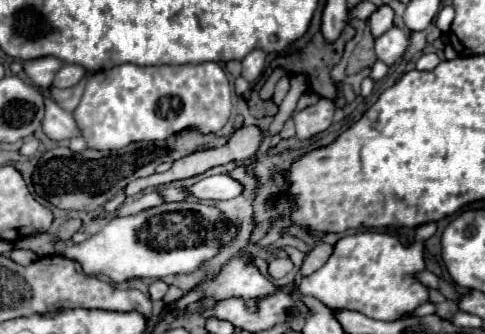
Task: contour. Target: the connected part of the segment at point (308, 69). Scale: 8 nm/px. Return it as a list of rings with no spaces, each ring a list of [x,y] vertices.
[[[350,23],[344,27],[344,31],[340,33],[340,37],[334,43],[326,43],[326,39],[320,33],[316,33],[312,37],[312,41],[308,41],[308,45],[300,51],[300,57],[286,57],[286,59],[278,57],[278,63],[290,75],[294,75],[294,73],[308,75],[310,89],[314,89],[314,93],[334,99],[336,87],[330,79],[330,71],[342,59],[344,45],[354,35],[356,35],[356,29]]]

